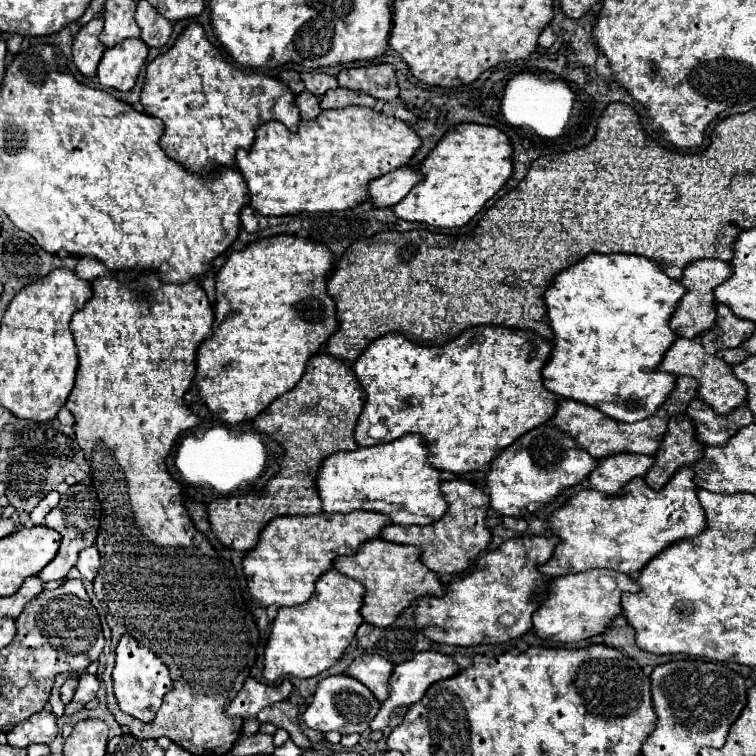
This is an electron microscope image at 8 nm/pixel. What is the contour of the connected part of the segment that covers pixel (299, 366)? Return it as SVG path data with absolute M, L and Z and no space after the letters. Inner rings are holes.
M280 234L280 236L270 236L270 238L264 238L264 240L256 240L252 242L250 246L246 246L244 250L238 250L238 252L232 252L228 256L228 260L224 262L224 266L216 272L216 294L218 296L226 296L228 300L234 300L234 296L238 296L238 308L228 312L226 318L214 328L212 336L206 338L200 346L198 346L198 354L196 354L196 376L194 376L194 384L198 386L198 394L200 398L204 400L206 408L216 414L222 422L226 424L240 424L240 422L246 422L246 420L252 420L258 412L262 412L272 400L276 400L280 394L288 392L296 380L302 378L304 370L306 370L306 362L308 358L318 352L318 348L336 332L338 328L338 322L336 322L336 306L334 306L334 300L326 294L326 276L332 268L332 252L322 246L322 244L316 244L316 242L310 242L310 240L302 240L302 238L296 238L296 236L286 236L286 234Z

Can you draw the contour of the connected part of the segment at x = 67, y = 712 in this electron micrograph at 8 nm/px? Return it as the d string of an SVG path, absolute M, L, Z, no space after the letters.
M92 674L80 676L80 684L78 684L78 688L76 688L76 694L74 694L72 702L68 702L68 704L64 706L64 716L72 716L72 714L76 714L78 710L82 710L82 708L86 706L86 702L90 702L90 700L96 698L98 688L100 688L100 682L98 682L96 676L92 676Z

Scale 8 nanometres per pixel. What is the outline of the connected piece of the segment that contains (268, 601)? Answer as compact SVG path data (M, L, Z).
M356 510L350 514L322 512L322 514L312 514L312 516L272 518L272 522L268 522L268 526L264 526L264 530L260 532L258 544L242 560L244 578L248 580L248 594L252 596L252 600L256 600L256 604L260 604L264 608L272 606L272 604L280 604L280 606L304 604L314 592L314 582L320 578L320 574L324 574L326 570L332 568L332 562L336 556L354 554L362 542L378 538L380 528L384 528L388 524L390 524L388 516L384 516L380 512L370 512L370 510Z

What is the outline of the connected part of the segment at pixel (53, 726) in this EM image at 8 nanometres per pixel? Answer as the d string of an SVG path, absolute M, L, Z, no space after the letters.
M46 710L32 714L28 720L16 724L8 734L8 744L16 748L28 748L30 744L50 744L58 736L58 718Z

